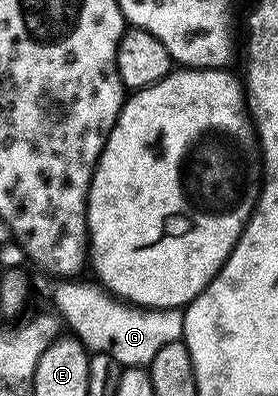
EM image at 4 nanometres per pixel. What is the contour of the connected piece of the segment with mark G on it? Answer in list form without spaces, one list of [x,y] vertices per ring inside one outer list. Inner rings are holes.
[[[57,280],[53,286],[53,302],[57,305],[56,311],[64,323],[74,330],[76,337],[86,350],[99,354],[110,354],[122,368],[130,366],[148,367],[151,360],[155,360],[155,352],[163,348],[163,344],[182,341],[185,333],[185,315],[180,309],[176,310],[146,310],[132,308],[114,300],[92,281],[77,282],[81,280]]]

